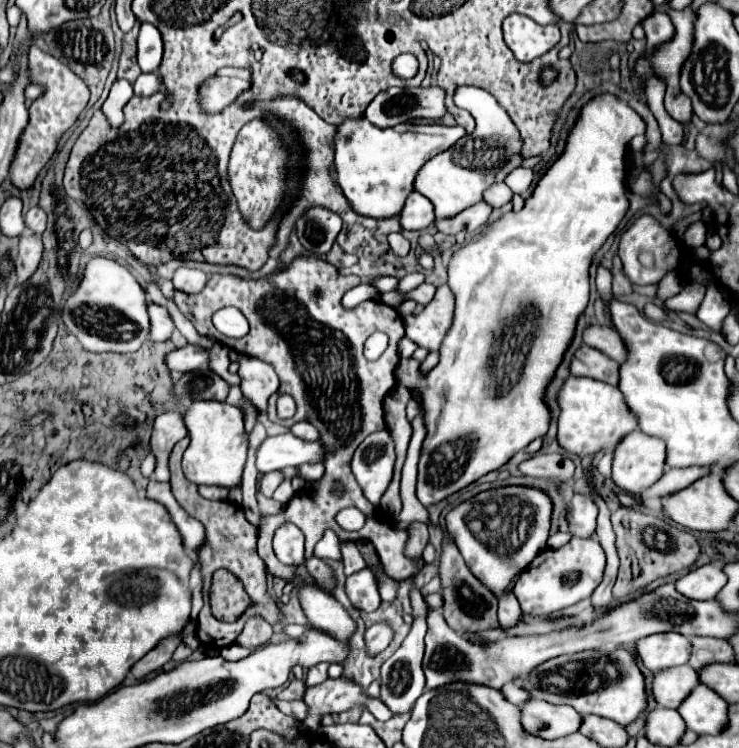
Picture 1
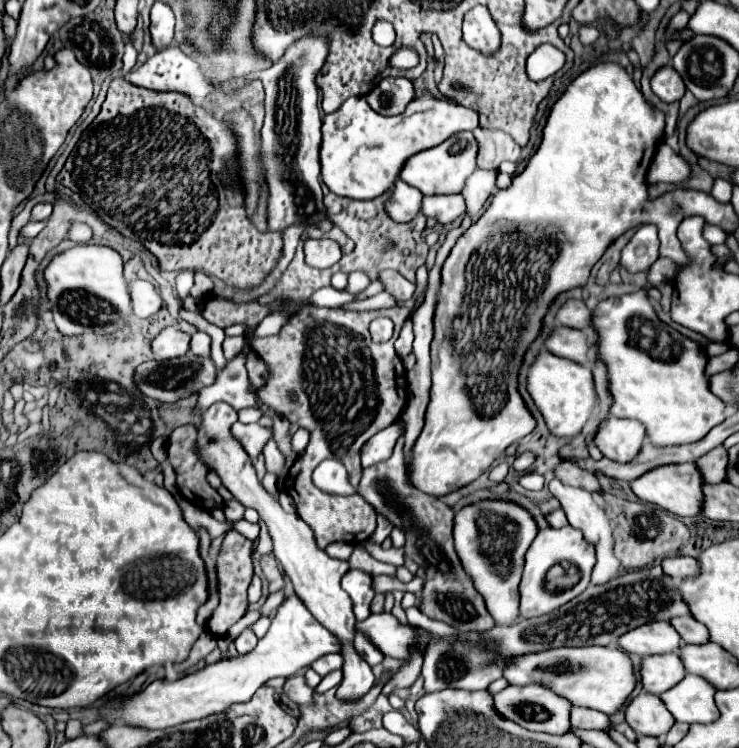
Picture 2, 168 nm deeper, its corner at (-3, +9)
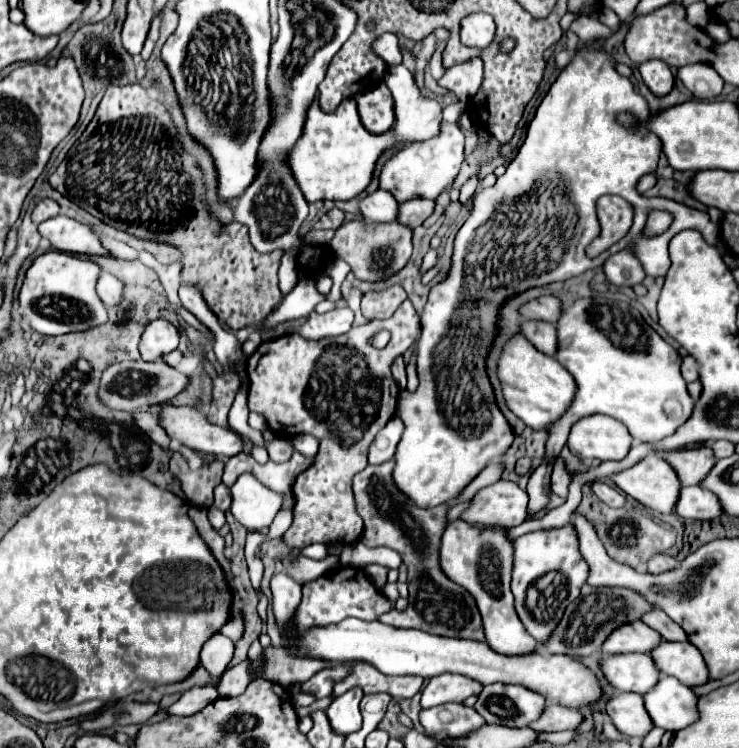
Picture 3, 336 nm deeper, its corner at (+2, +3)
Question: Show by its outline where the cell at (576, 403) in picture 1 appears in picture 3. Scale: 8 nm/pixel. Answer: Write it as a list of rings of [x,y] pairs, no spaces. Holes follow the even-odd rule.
[[[515,334],[505,342],[503,352],[497,360],[497,378],[501,382],[507,408],[535,430],[547,428],[553,420],[557,420],[557,416],[561,416],[561,412],[569,408],[575,396],[573,376],[553,356],[539,352],[521,334]]]

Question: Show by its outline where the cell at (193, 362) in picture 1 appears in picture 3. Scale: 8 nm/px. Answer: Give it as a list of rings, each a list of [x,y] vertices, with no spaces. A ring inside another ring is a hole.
[[[165,318],[151,320],[139,342],[139,352],[143,360],[159,360],[161,354],[175,350],[179,344],[179,328]]]

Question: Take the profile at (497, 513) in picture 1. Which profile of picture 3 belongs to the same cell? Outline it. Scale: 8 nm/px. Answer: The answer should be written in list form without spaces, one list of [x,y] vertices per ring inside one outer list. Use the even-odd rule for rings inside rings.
[[[455,520],[445,528],[441,536],[439,548],[439,566],[443,574],[455,584],[463,586],[479,606],[483,616],[483,628],[487,644],[505,656],[525,656],[537,652],[537,642],[529,632],[525,632],[521,620],[517,620],[517,612],[513,608],[511,594],[511,570],[513,570],[513,544],[507,534],[499,528],[473,528],[463,520]]]

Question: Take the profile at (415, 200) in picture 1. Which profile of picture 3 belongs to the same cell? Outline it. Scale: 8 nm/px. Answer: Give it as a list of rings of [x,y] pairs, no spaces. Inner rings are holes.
[[[375,190],[359,202],[361,216],[369,222],[393,222],[397,216],[397,202],[389,192]]]

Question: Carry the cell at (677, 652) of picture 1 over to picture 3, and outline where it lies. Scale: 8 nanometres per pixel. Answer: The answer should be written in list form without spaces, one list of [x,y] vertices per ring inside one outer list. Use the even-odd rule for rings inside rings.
[[[635,620],[631,624],[621,624],[607,636],[603,644],[603,654],[629,654],[629,652],[647,654],[659,642],[661,642],[661,636],[657,636],[653,628],[649,628],[641,620]]]

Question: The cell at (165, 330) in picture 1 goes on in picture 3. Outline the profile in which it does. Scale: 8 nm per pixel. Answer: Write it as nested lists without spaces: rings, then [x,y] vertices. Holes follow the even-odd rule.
[[[109,272],[99,274],[95,288],[97,288],[97,296],[101,298],[101,302],[105,306],[113,306],[113,304],[117,304],[117,300],[121,300],[121,282],[115,276],[111,280]]]

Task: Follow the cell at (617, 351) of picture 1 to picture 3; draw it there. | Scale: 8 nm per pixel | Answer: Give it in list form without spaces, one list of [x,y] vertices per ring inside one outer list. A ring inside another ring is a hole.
[[[539,296],[519,308],[519,314],[525,320],[549,320],[551,324],[557,322],[557,316],[561,314],[561,300],[555,296]]]

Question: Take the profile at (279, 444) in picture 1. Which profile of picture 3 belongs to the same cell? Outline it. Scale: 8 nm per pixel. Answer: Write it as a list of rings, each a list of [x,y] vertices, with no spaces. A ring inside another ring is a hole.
[[[163,404],[161,414],[159,414],[159,426],[167,432],[167,436],[171,440],[177,440],[181,446],[185,446],[189,450],[195,450],[195,452],[201,452],[201,454],[213,454],[213,456],[231,458],[231,456],[243,452],[243,440],[233,430],[209,424],[205,414],[195,406]]]

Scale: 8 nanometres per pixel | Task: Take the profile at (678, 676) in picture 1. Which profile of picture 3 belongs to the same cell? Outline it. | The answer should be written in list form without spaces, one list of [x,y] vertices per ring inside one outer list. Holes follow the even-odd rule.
[[[607,654],[599,660],[605,680],[621,692],[645,694],[657,684],[659,674],[649,654]]]

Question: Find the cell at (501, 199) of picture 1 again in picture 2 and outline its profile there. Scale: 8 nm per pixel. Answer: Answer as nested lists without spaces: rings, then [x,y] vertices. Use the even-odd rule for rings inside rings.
[[[476,170],[468,182],[466,188],[462,190],[462,196],[466,198],[468,204],[468,214],[474,216],[480,212],[480,208],[486,204],[486,200],[498,192],[496,186],[496,170]]]

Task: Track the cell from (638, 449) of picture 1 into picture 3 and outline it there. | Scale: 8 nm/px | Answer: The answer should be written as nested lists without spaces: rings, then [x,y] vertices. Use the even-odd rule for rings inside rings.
[[[593,414],[571,426],[567,446],[581,460],[623,460],[631,448],[631,436],[619,420]]]

